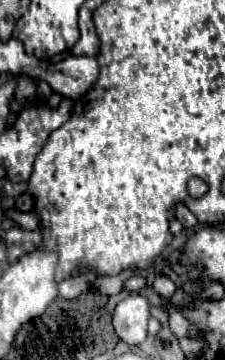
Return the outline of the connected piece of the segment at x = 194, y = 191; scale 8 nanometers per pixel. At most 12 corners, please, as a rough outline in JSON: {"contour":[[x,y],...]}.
{"contour":[[198,177],[188,182],[191,197],[200,198],[206,193],[207,183]]}

